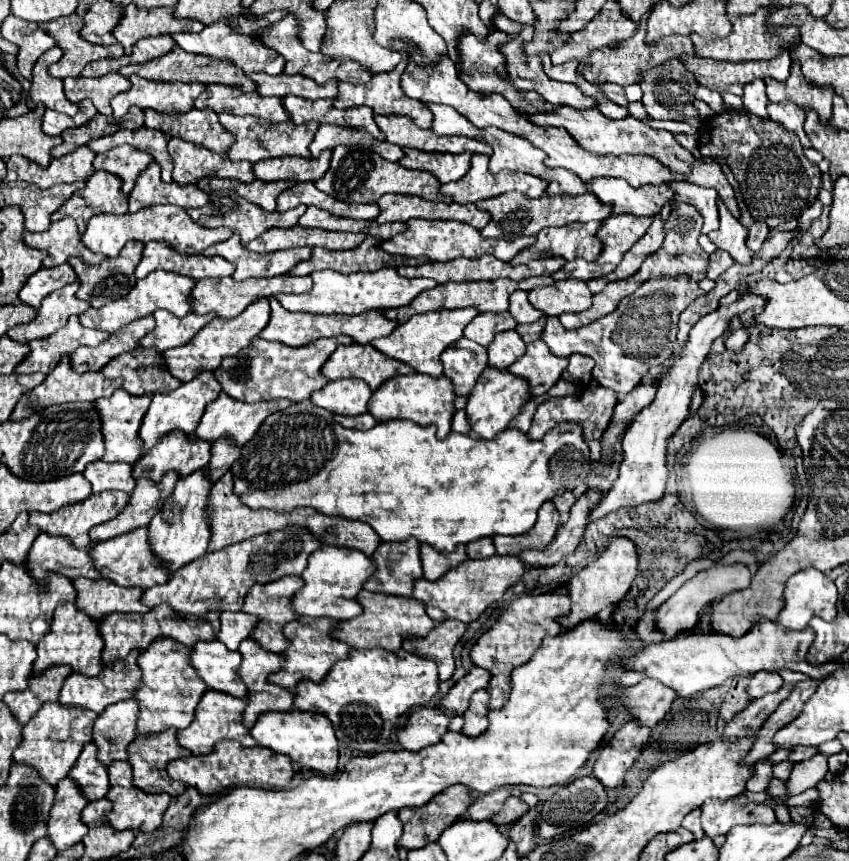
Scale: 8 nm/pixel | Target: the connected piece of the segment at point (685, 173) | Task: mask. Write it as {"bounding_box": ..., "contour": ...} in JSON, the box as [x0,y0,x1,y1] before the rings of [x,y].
{"bounding_box":[529,107,741,219],"contour":[[[557,107],[553,111],[539,111],[529,121],[533,121],[535,125],[541,125],[541,127],[547,127],[547,125],[563,127],[583,149],[593,151],[593,153],[601,153],[601,155],[623,155],[623,153],[629,153],[629,155],[649,155],[649,157],[655,157],[665,167],[669,167],[671,173],[685,177],[685,181],[701,185],[701,187],[717,189],[717,193],[723,199],[723,203],[727,205],[727,209],[737,219],[741,217],[741,211],[739,211],[735,195],[733,195],[733,187],[729,185],[729,181],[727,181],[719,161],[695,159],[687,149],[683,149],[675,141],[673,133],[669,133],[669,131],[651,129],[645,121],[637,121],[633,117],[625,117],[625,119],[613,121],[613,119],[607,119],[605,115],[601,115],[597,109],[583,109],[581,111],[581,109],[573,109],[573,107]]]}

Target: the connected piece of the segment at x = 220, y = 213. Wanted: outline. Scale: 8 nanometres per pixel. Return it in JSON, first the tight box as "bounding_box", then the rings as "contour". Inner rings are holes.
{"bounding_box":[187,189,307,245],"contour":[[[223,189],[219,193],[211,193],[209,203],[205,207],[189,209],[187,213],[193,221],[201,221],[201,225],[205,225],[205,227],[229,227],[229,229],[233,229],[237,235],[241,235],[241,243],[247,245],[249,241],[253,241],[255,237],[259,237],[261,233],[265,233],[271,227],[281,227],[281,229],[293,227],[299,221],[299,217],[305,213],[305,209],[307,209],[305,205],[299,205],[299,207],[289,209],[285,213],[279,213],[279,211],[265,213],[265,209],[245,201],[243,197],[237,197],[237,193],[231,193],[231,189]]]}

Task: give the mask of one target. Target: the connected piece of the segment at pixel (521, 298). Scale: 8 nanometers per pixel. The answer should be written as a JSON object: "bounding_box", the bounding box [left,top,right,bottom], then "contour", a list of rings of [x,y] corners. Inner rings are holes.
{"bounding_box":[509,291,543,323],"contour":[[[517,291],[511,295],[511,307],[509,313],[517,323],[533,323],[539,317],[543,317],[541,311],[537,311],[529,301],[527,301],[527,291]]]}

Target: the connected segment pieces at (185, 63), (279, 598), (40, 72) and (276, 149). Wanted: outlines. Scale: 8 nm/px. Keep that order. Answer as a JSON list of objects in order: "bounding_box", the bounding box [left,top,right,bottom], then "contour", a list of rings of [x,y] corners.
[{"bounding_box":[119,45,257,91],"contour":[[[175,45],[165,57],[157,57],[157,61],[147,61],[145,65],[127,65],[121,67],[119,73],[123,73],[125,77],[129,75],[139,75],[151,81],[199,81],[199,83],[225,83],[225,85],[241,85],[243,91],[255,91],[257,85],[253,85],[253,81],[249,81],[249,75],[241,73],[233,63],[229,61],[217,61],[213,57],[205,57],[205,55],[197,55],[197,53],[185,53],[185,49],[181,49],[179,45]]]},{"bounding_box":[243,577,303,653],"contour":[[[283,577],[283,579],[277,579],[273,583],[253,585],[251,591],[245,595],[243,611],[251,613],[251,615],[255,615],[259,619],[253,633],[251,633],[251,639],[257,641],[263,649],[267,649],[271,653],[283,653],[289,647],[289,641],[283,637],[283,627],[285,627],[285,623],[289,623],[289,621],[293,621],[297,617],[297,613],[291,609],[291,597],[301,587],[303,587],[301,577]]]},{"bounding_box":[31,47,79,115],"contour":[[[59,47],[49,49],[33,67],[33,81],[31,81],[31,99],[35,103],[43,103],[47,109],[61,111],[65,115],[75,115],[79,105],[71,103],[63,93],[63,81],[55,79],[47,73],[49,65],[59,61],[63,51]]]},{"bounding_box":[219,113,317,163],"contour":[[[221,113],[219,115],[221,125],[237,135],[237,141],[233,147],[227,151],[229,159],[245,159],[249,163],[257,163],[265,157],[283,157],[283,155],[295,155],[295,157],[311,157],[309,153],[309,143],[315,137],[317,123],[309,121],[303,125],[293,125],[293,121],[283,121],[283,123],[273,123],[273,121],[261,121],[259,117],[237,117],[231,113]]]}]

